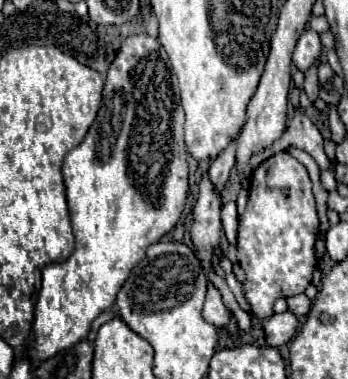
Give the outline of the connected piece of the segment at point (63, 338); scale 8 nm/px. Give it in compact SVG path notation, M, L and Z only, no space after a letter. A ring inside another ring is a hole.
M148 34L128 36L108 68L102 106L86 138L64 158L62 176L76 246L64 262L52 262L42 270L42 288L34 312L34 340L28 356L36 362L52 358L60 350L84 340L94 318L112 308L116 294L130 270L144 258L146 248L168 234L188 196L188 162L184 146L184 112L172 64L160 42Z

